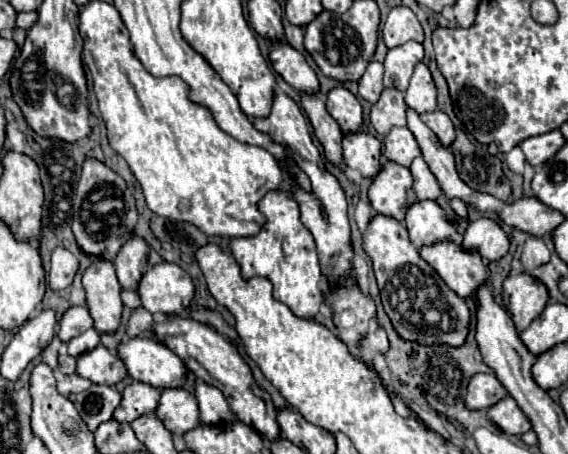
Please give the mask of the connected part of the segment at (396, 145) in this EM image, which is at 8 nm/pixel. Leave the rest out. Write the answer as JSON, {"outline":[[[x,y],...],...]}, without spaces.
{"outline":[[[393,128],[385,136],[383,156],[387,160],[401,164],[401,166],[409,166],[413,162],[413,158],[421,156],[421,150],[419,150],[417,140],[415,140],[415,136],[411,134],[409,128]]]}

